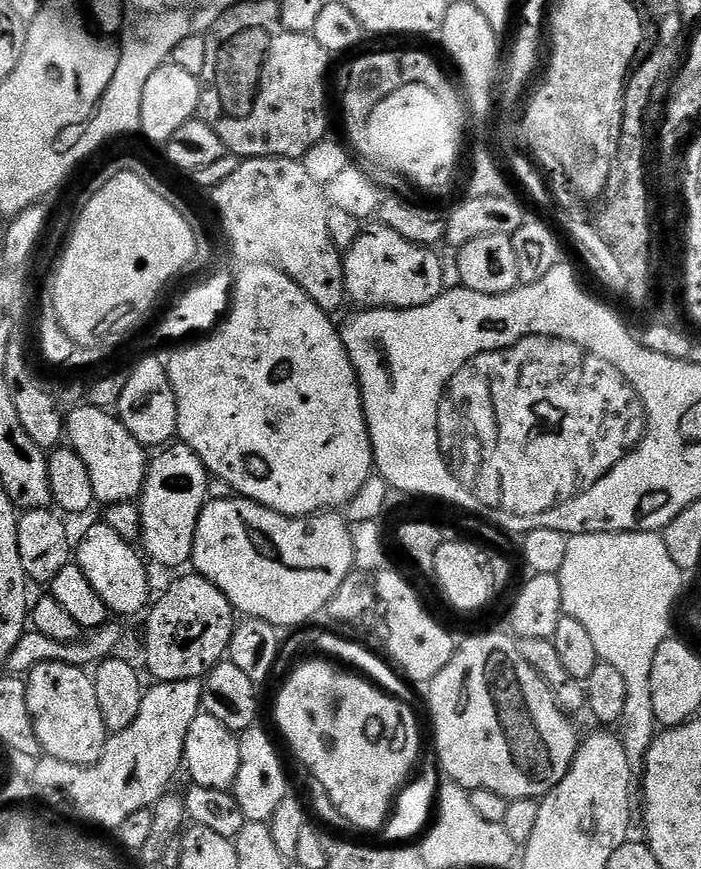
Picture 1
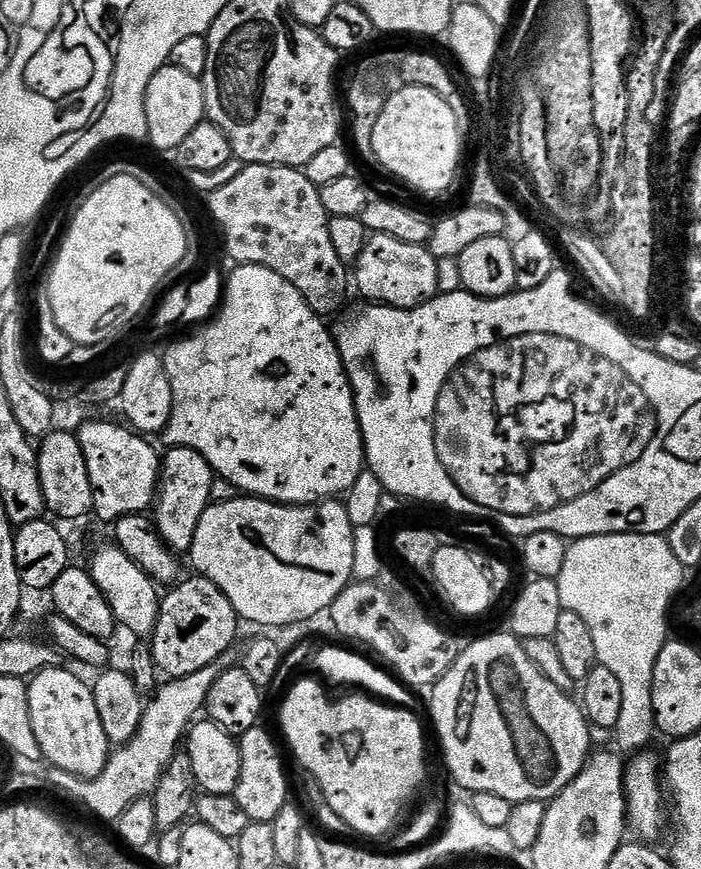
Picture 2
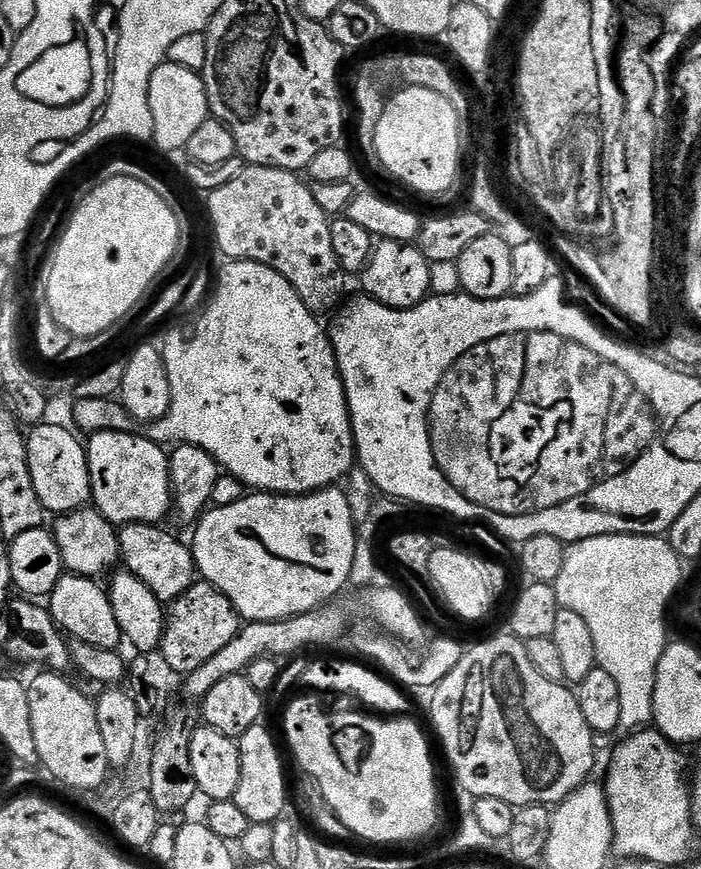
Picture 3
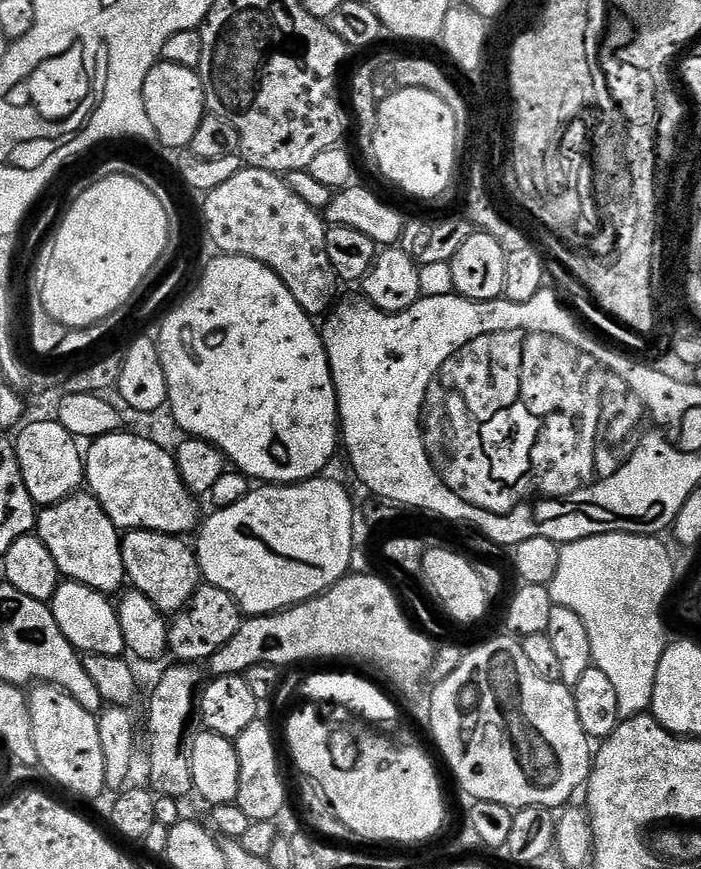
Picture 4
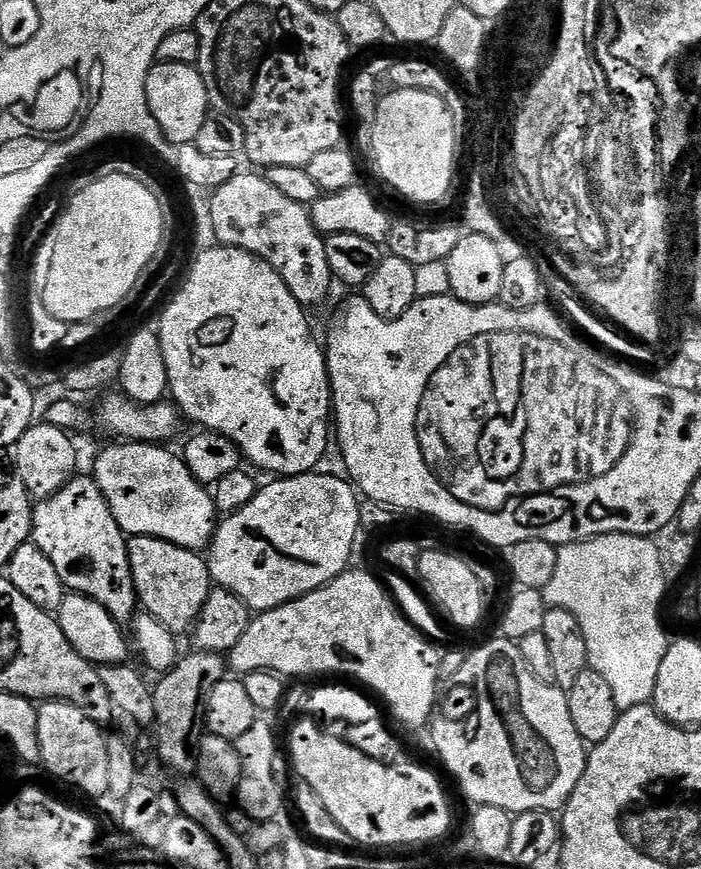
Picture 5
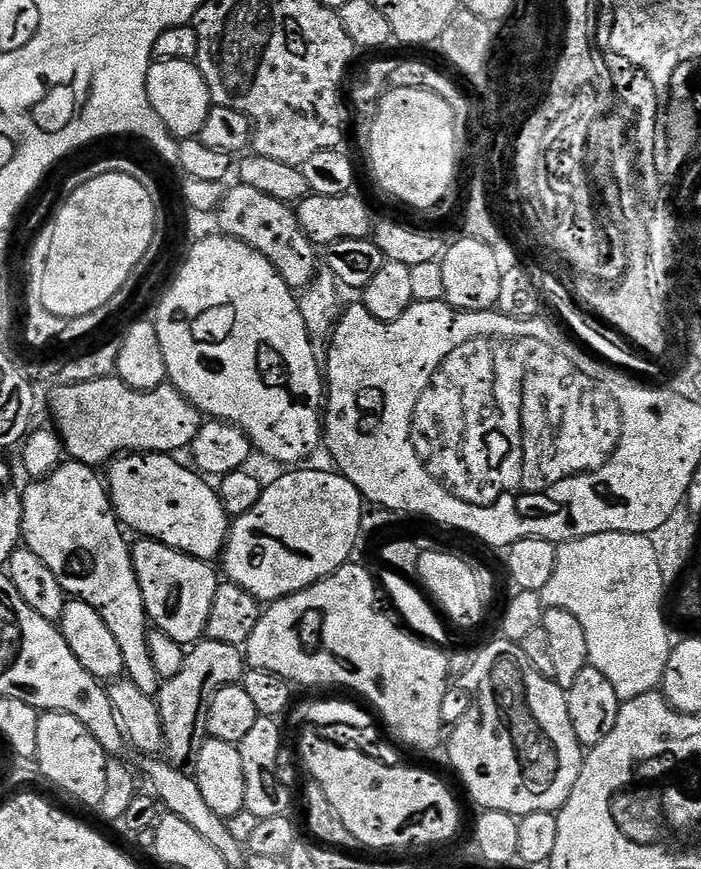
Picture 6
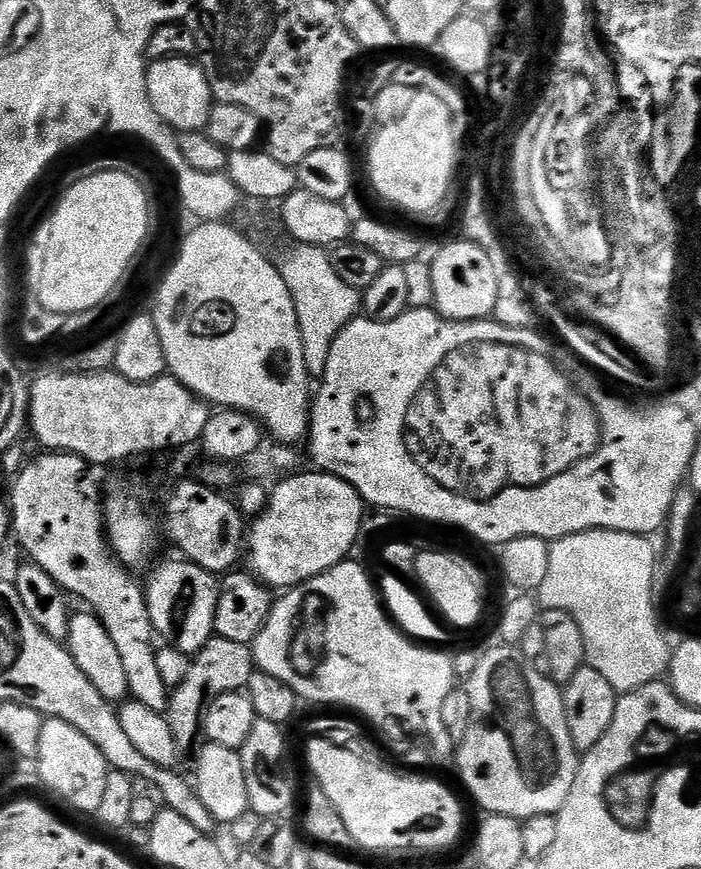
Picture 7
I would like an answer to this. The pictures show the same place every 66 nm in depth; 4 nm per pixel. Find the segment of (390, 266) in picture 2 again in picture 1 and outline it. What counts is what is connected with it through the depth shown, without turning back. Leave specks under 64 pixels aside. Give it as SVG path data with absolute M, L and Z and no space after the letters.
M377 223L375 227L365 227L361 231L358 242L354 242L354 246L350 246L343 253L344 291L347 299L351 303L353 300L354 303L360 304L356 306L364 310L374 308L407 310L418 306L426 306L437 300L445 292L446 283L444 284L444 264L432 253L435 251L431 247L415 244L406 238L402 238L402 234L390 230L384 224Z

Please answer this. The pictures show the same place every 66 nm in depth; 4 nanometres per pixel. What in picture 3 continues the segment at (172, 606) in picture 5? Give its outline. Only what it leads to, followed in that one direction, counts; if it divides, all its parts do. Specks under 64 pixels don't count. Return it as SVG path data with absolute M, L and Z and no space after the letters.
M126 524L119 529L119 559L127 571L134 575L154 594L161 602L177 600L186 590L190 590L192 584L197 583L198 573L196 560L192 556L191 547L184 544L176 536L163 532L160 526L150 524Z

